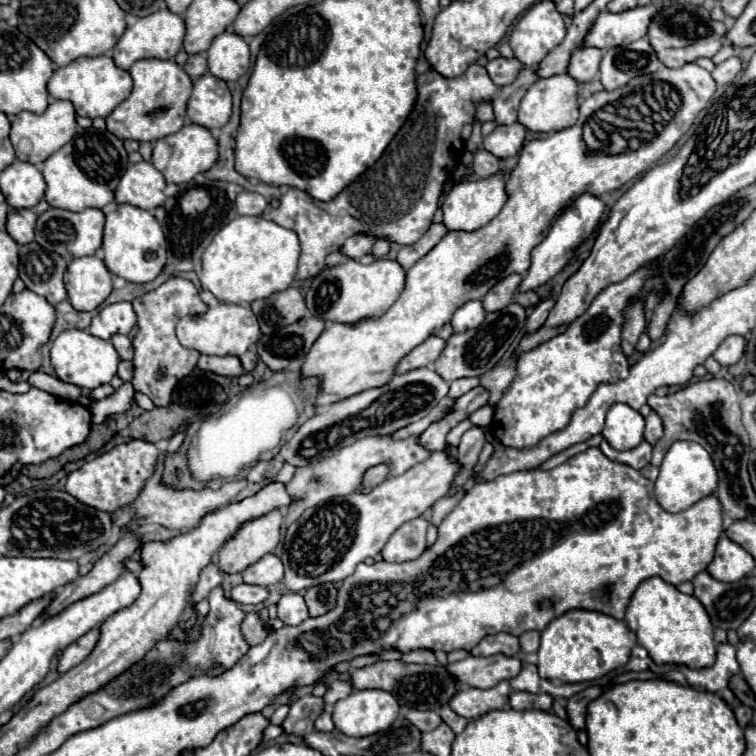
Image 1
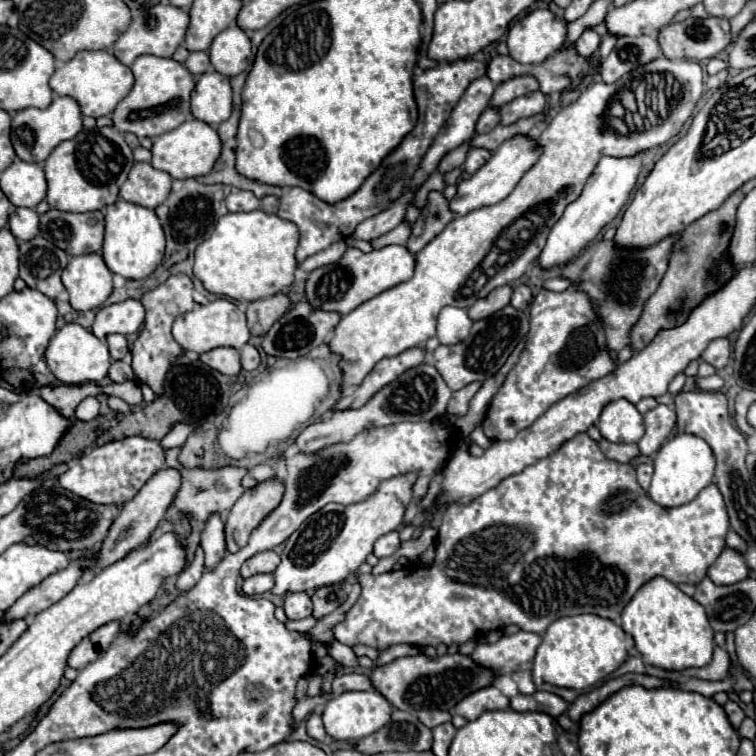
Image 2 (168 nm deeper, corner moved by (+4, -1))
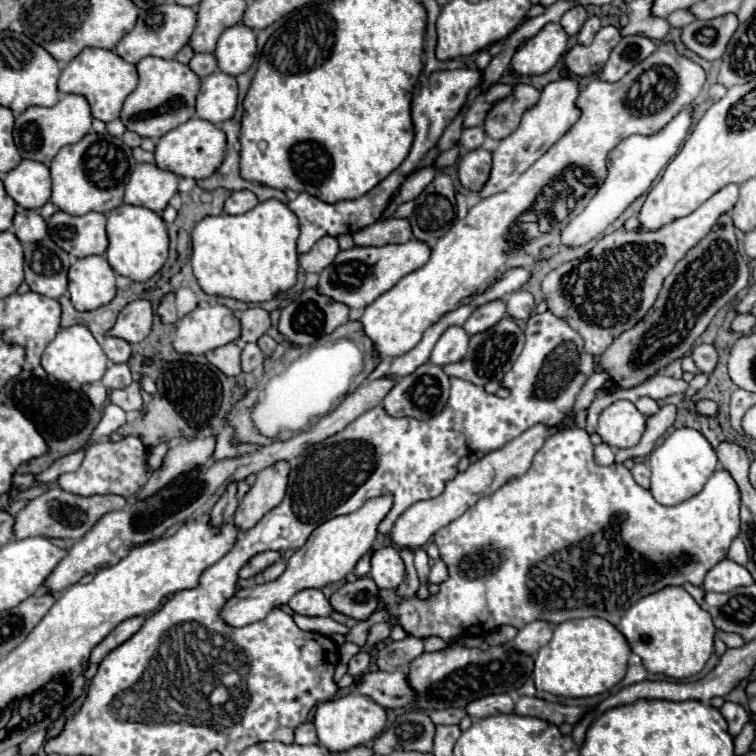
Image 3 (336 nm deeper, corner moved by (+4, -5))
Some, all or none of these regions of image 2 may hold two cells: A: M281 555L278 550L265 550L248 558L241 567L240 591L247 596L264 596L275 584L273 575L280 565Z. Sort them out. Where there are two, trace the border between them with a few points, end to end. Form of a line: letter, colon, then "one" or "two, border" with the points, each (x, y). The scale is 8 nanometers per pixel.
A: two, border (272, 573), (254, 573), (241, 580)

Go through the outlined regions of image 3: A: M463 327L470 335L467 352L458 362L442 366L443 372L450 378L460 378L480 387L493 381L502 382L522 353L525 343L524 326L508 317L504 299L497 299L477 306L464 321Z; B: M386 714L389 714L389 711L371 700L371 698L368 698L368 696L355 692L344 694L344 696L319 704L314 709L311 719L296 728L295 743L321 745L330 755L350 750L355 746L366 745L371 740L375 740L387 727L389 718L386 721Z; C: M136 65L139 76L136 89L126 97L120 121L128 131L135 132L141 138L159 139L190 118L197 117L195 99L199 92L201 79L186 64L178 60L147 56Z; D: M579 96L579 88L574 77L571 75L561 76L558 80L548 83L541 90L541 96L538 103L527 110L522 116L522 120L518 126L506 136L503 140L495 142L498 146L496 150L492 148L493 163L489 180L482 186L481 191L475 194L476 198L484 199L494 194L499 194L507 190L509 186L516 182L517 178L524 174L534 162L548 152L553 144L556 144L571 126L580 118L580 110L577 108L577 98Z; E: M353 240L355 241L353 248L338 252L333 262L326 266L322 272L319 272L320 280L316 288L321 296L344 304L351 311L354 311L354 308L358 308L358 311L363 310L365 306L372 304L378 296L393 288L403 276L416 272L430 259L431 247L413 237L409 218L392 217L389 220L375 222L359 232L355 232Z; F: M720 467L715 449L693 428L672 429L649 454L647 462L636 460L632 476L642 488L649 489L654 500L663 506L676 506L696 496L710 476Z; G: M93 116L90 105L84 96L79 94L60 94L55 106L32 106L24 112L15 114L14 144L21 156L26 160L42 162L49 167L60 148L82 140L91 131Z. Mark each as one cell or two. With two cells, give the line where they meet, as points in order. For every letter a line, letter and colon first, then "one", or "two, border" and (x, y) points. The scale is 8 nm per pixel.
A: two, border (505, 316), (492, 327), (470, 335)
B: two, border (312, 719), (316, 732), (319, 744)
C: one
D: one
E: two, border (414, 238), (404, 243), (387, 243), (378, 246), (354, 245)
F: two, border (647, 461), (650, 470), (649, 488)
G: one

